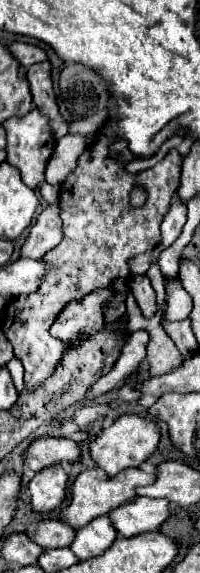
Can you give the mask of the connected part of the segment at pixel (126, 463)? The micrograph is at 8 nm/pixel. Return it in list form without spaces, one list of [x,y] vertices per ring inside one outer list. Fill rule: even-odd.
[[[126,414],[126,416],[120,416],[112,426],[104,428],[96,436],[96,440],[90,444],[90,458],[108,476],[116,476],[120,470],[140,466],[156,450],[158,440],[160,440],[160,432],[152,420],[140,418],[136,414]]]

